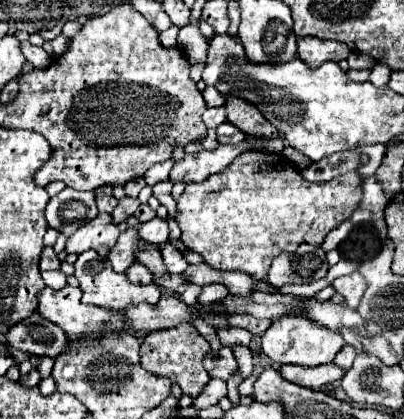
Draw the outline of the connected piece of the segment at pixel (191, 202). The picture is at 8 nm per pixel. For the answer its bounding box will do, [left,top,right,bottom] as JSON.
[176,151,362,281]

